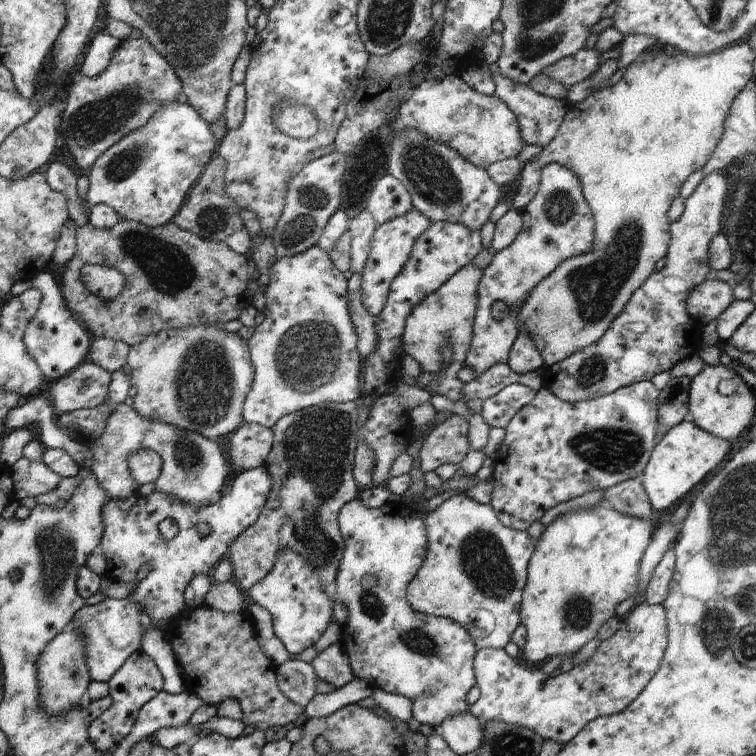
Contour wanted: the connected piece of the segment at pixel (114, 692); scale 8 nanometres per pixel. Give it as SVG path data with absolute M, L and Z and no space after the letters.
M140 650L132 653L107 683L112 704L90 723L88 738L102 752L114 752L119 747L120 741L130 734L142 705L163 690L163 676L154 660Z

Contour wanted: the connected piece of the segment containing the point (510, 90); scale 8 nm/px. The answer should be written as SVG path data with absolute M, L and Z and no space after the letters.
M496 62L486 65L491 72L494 84L495 95L503 101L515 112L517 121L519 122L520 132L527 144L540 144L546 146L555 136L559 124L563 121L563 116L568 110L569 103L566 98L560 100L554 97L539 95L532 87L515 83L504 76Z

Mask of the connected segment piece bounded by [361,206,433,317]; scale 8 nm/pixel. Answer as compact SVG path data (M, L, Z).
M413 206L402 216L376 227L370 241L370 252L368 253L368 258L361 272L362 302L364 308L372 316L376 317L384 308L392 281L401 271L404 264L406 264L416 239L419 239L419 236L426 231L432 223L433 222L427 216L424 216Z

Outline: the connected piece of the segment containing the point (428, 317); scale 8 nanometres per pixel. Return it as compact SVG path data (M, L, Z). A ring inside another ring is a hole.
M469 262L445 282L436 292L429 294L420 304L417 304L407 316L401 348L403 354L410 355L422 368L422 372L440 374L446 372L438 385L429 385L426 390L433 394L437 392L450 400L463 400L463 382L458 379L458 371L465 366L464 359L473 337L473 322L475 310L478 308L478 284L483 270ZM449 347L452 360L446 364L443 361L441 349Z

